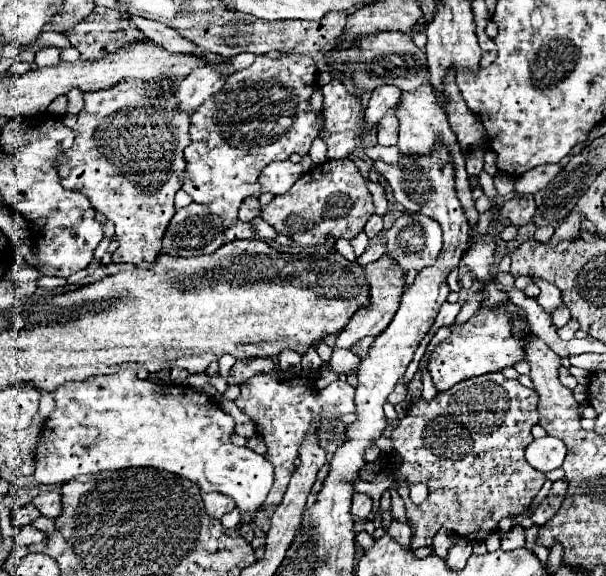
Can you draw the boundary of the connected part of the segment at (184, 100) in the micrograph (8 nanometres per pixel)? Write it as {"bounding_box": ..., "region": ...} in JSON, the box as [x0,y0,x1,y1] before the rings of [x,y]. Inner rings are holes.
{"bounding_box":[177,64,235,114],"region":[[[221,64],[221,66],[205,66],[193,70],[177,90],[177,100],[179,100],[179,110],[193,114],[207,98],[215,96],[227,76],[231,76],[235,68],[231,64]]]}

